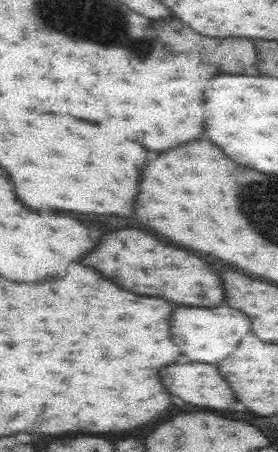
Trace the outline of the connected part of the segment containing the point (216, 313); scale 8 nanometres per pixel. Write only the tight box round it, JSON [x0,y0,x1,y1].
[168,306,250,364]

